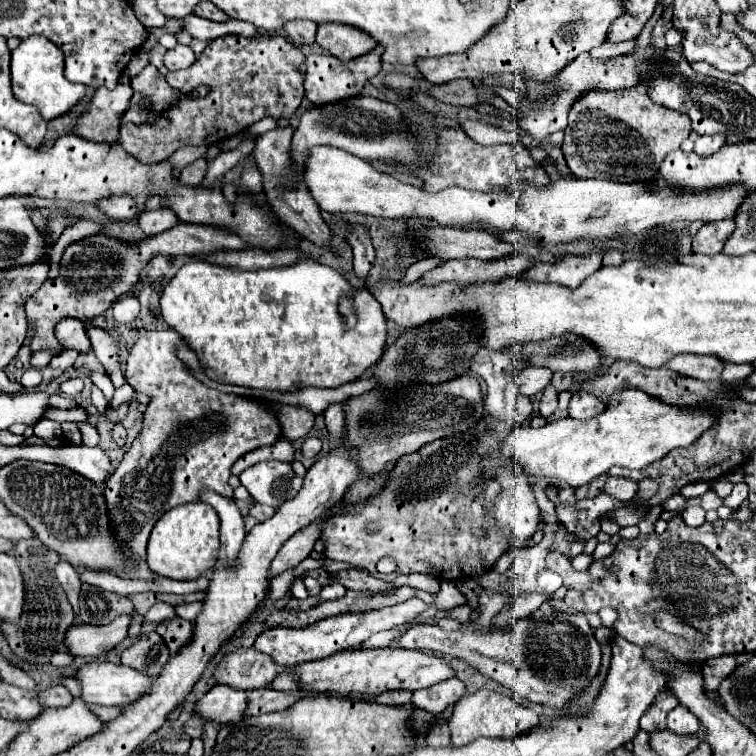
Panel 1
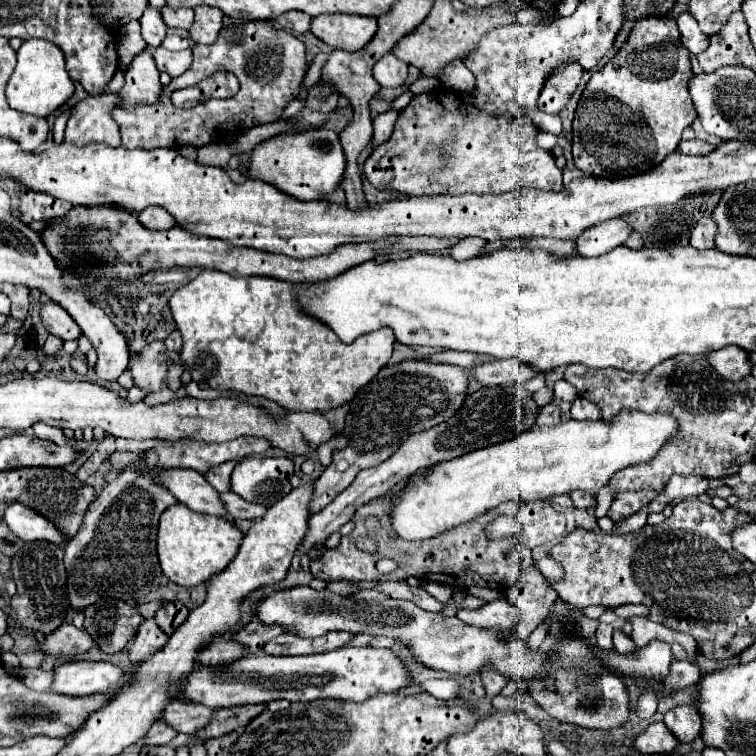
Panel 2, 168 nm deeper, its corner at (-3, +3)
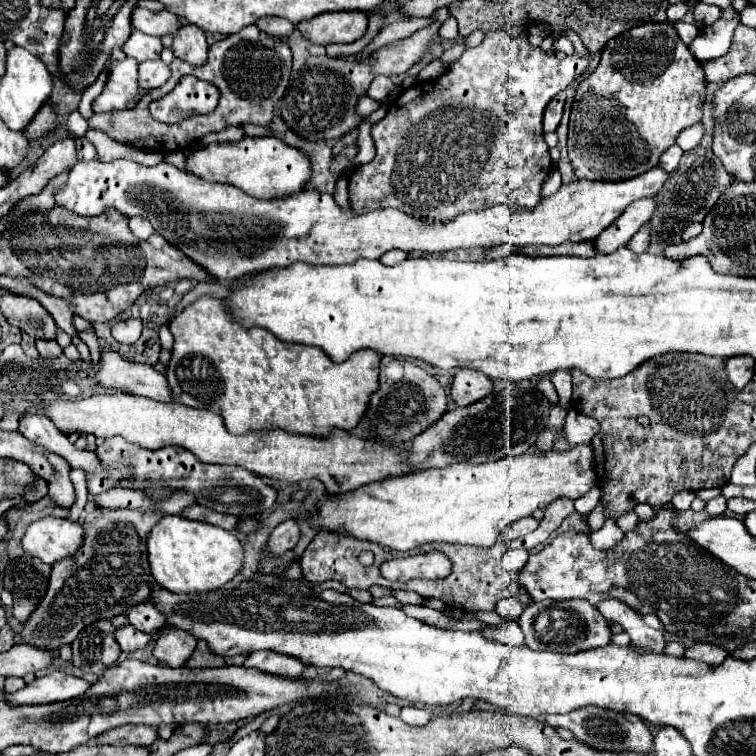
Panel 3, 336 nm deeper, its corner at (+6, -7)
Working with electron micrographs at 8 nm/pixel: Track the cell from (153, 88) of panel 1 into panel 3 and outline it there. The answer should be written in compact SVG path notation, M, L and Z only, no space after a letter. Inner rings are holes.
M124 58L110 70L110 78L102 94L94 100L94 112L112 112L128 108L128 102L138 94L138 60Z

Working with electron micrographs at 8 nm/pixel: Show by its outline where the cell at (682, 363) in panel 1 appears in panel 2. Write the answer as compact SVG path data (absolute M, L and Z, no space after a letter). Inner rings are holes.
M725 346L723 350L711 352L709 362L719 376L723 376L725 380L733 380L733 382L749 376L753 368L749 354L743 354L739 346Z

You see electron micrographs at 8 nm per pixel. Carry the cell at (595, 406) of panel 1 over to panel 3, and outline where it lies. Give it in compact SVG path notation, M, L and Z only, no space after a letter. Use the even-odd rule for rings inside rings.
M570 408L564 422L564 436L568 444L588 444L598 434L598 422Z

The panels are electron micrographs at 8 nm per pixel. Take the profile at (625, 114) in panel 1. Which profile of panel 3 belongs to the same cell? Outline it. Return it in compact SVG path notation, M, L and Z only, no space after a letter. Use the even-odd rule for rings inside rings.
M670 22L642 24L612 38L602 50L598 68L576 88L568 126L568 156L576 178L618 182L658 166L660 156L676 142L678 132L702 118L700 104L704 100L704 86L706 80L700 62L678 40Z

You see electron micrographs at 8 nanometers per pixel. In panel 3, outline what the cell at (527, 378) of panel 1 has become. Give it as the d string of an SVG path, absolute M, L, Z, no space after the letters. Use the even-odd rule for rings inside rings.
M460 368L452 382L452 400L458 406L474 404L488 396L492 392L492 386L494 382L486 374L472 368Z

